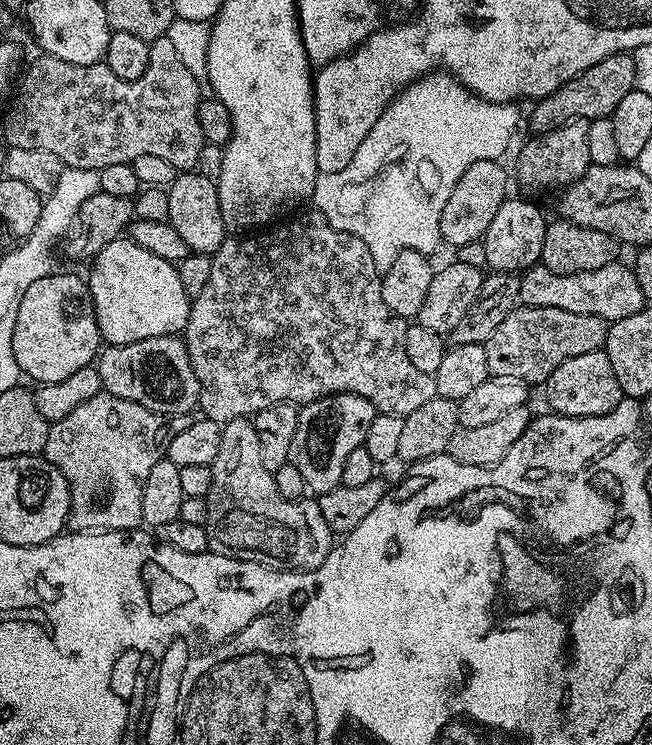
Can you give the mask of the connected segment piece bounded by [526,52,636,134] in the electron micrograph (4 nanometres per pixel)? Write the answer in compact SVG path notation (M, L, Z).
M619 52L613 56L608 56L602 62L590 66L573 80L568 80L565 84L559 85L554 90L554 94L543 96L531 105L532 117L527 117L526 124L533 129L533 133L549 132L558 130L562 126L571 124L573 120L602 120L611 117L612 111L630 94L636 86L634 78L634 62L631 55L626 52Z

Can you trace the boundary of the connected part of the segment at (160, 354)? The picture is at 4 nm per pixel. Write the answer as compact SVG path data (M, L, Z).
M179 335L142 338L138 342L105 347L99 353L98 367L107 395L138 402L138 406L146 406L146 410L165 418L184 416L199 405L198 374L190 366L190 354Z

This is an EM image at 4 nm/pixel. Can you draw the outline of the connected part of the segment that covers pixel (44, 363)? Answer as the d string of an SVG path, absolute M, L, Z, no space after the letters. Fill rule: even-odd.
M53 271L46 278L38 278L26 294L22 294L18 306L18 318L14 322L14 358L18 362L21 373L25 377L36 380L37 385L46 382L62 382L62 378L70 378L70 374L89 367L97 359L102 348L98 322L92 305L92 295L85 277L71 276L68 272Z

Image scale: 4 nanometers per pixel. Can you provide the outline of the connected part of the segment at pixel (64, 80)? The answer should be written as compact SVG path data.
M168 36L151 41L148 49L150 62L146 66L146 74L137 80L118 78L118 74L103 62L78 66L74 62L62 62L62 58L37 55L37 60L25 72L23 69L18 87L7 105L8 117L4 120L7 143L22 150L50 150L64 168L99 170L106 166L131 165L134 158L142 158L142 154L154 154L178 170L195 169L205 145L202 126L198 126L201 81L186 70L182 57L178 50L174 50L174 42L170 42Z

